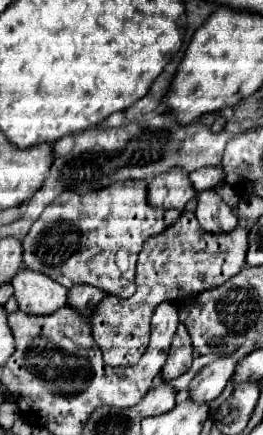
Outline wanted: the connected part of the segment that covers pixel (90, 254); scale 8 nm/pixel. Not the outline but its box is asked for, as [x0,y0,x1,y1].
[24,180,164,298]

